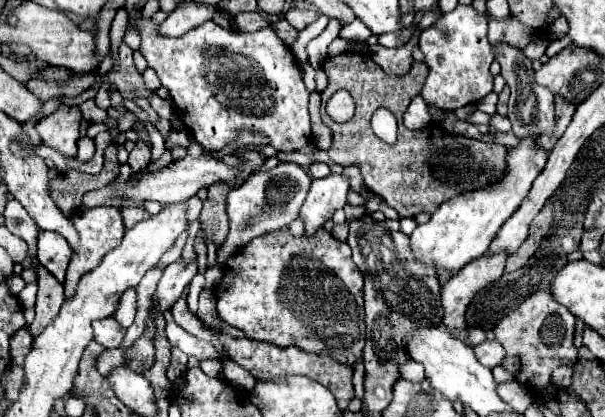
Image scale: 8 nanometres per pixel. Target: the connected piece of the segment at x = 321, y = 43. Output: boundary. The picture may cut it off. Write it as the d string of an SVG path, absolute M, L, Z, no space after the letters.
M330 18L328 26L324 28L324 32L322 32L320 36L316 36L314 40L310 40L310 42L308 42L306 50L308 50L310 66L314 66L314 68L320 68L320 66L322 66L324 58L328 56L328 54L326 54L328 44L330 44L334 38L338 38L340 28L342 28L342 20L340 20L340 18Z

